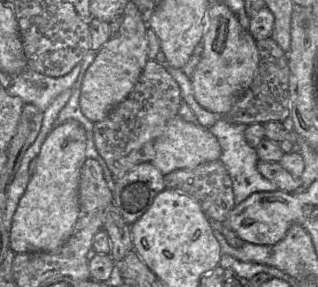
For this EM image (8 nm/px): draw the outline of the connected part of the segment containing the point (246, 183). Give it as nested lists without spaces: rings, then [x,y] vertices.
[[[223,117],[209,129],[209,131],[217,138],[221,147],[220,161],[227,169],[232,180],[234,201],[239,205],[252,194],[258,192],[273,192],[279,190],[276,184],[264,178],[257,169],[259,161],[256,149],[250,147],[245,139],[245,131],[247,126],[244,124],[233,124],[225,120]]]

